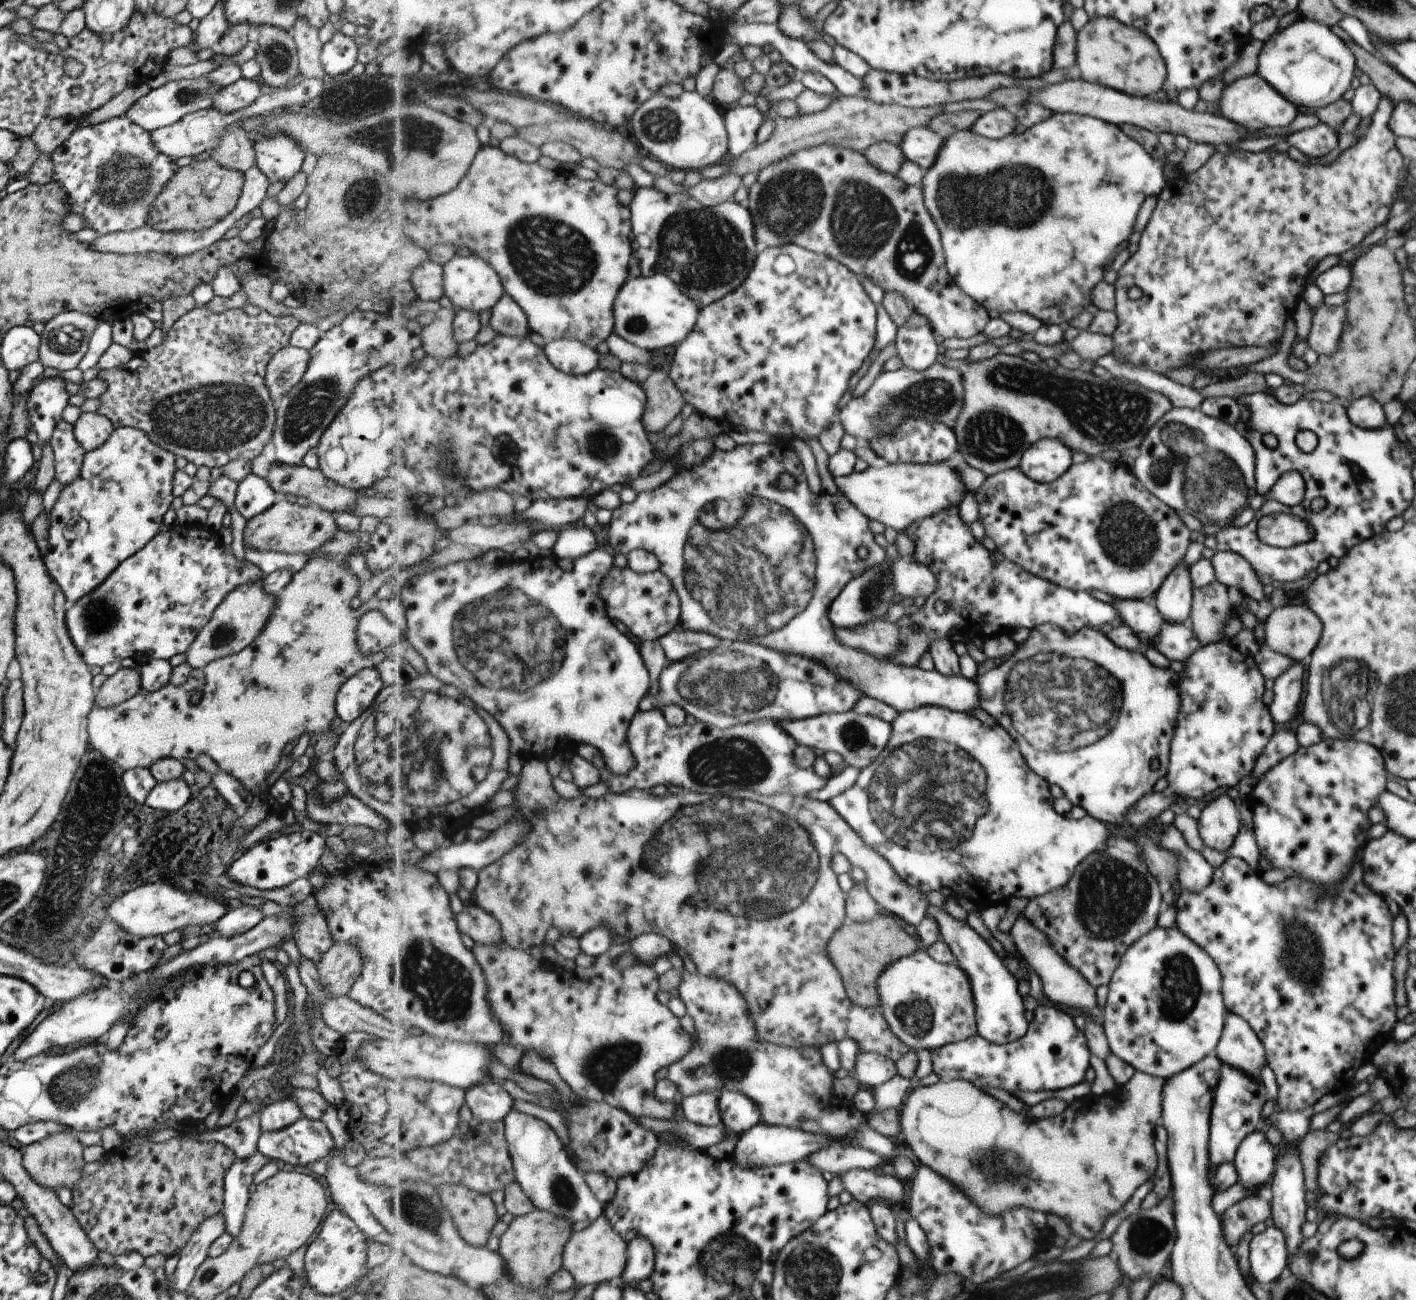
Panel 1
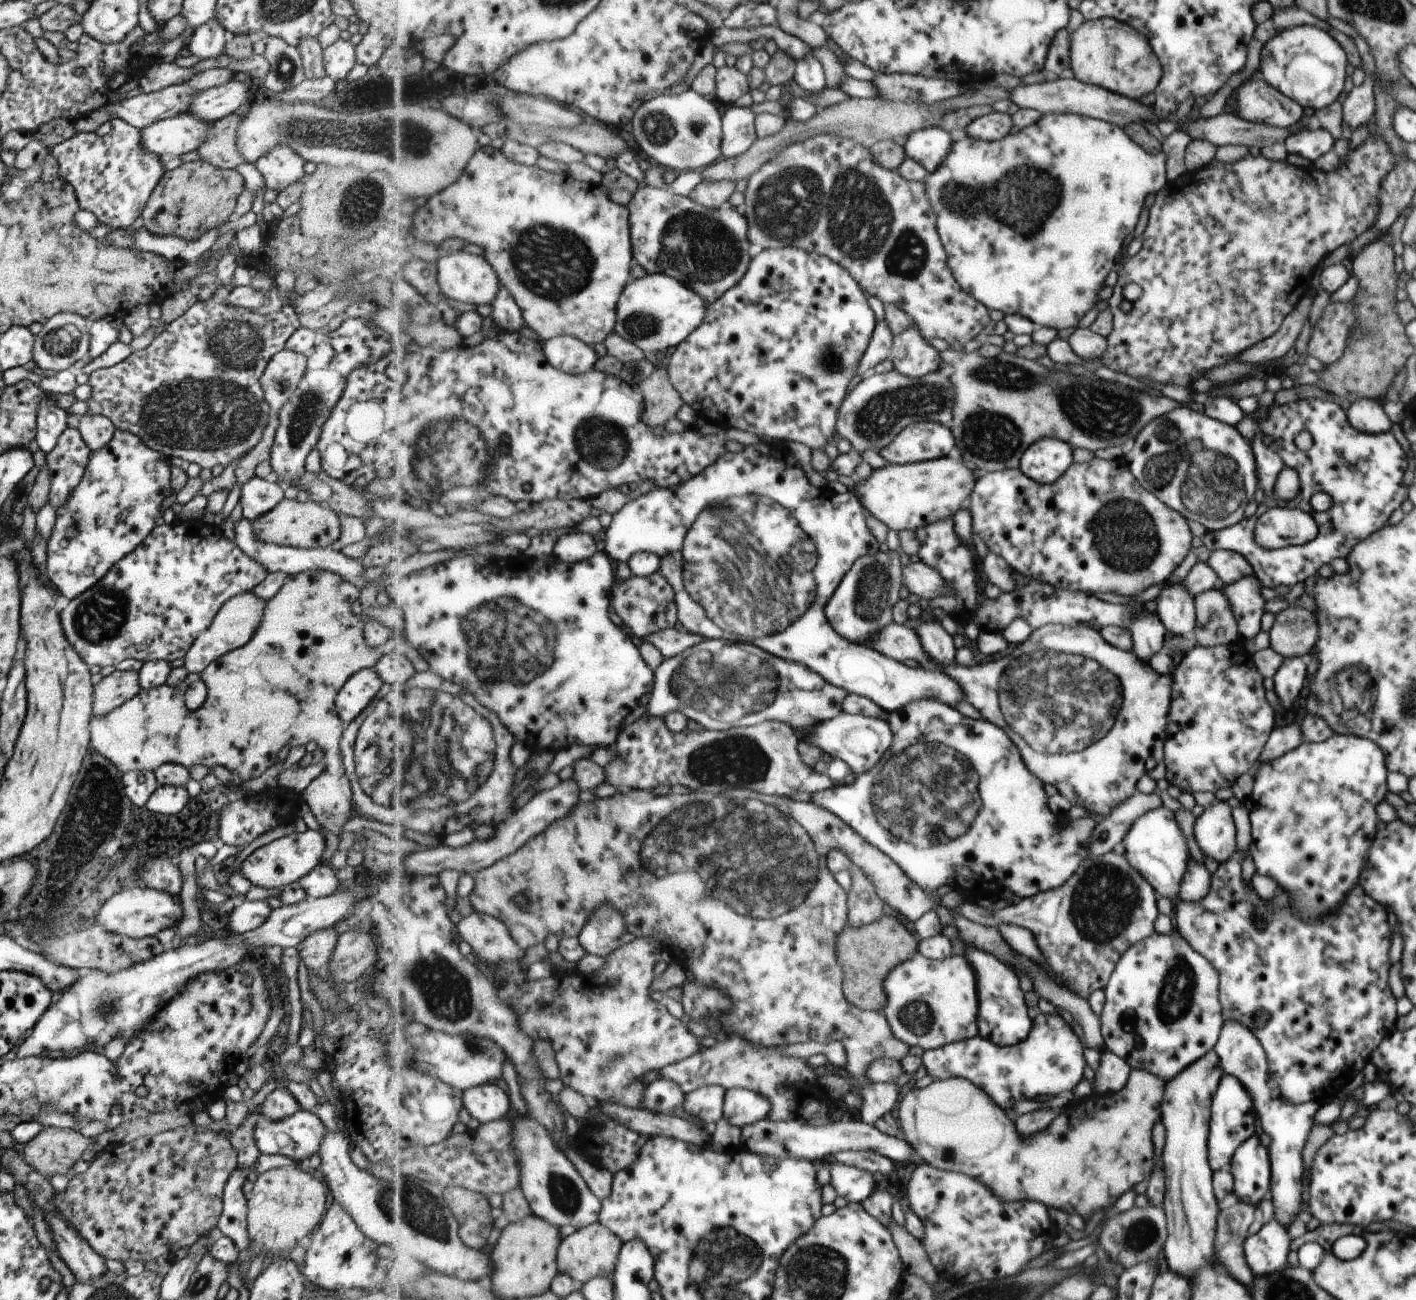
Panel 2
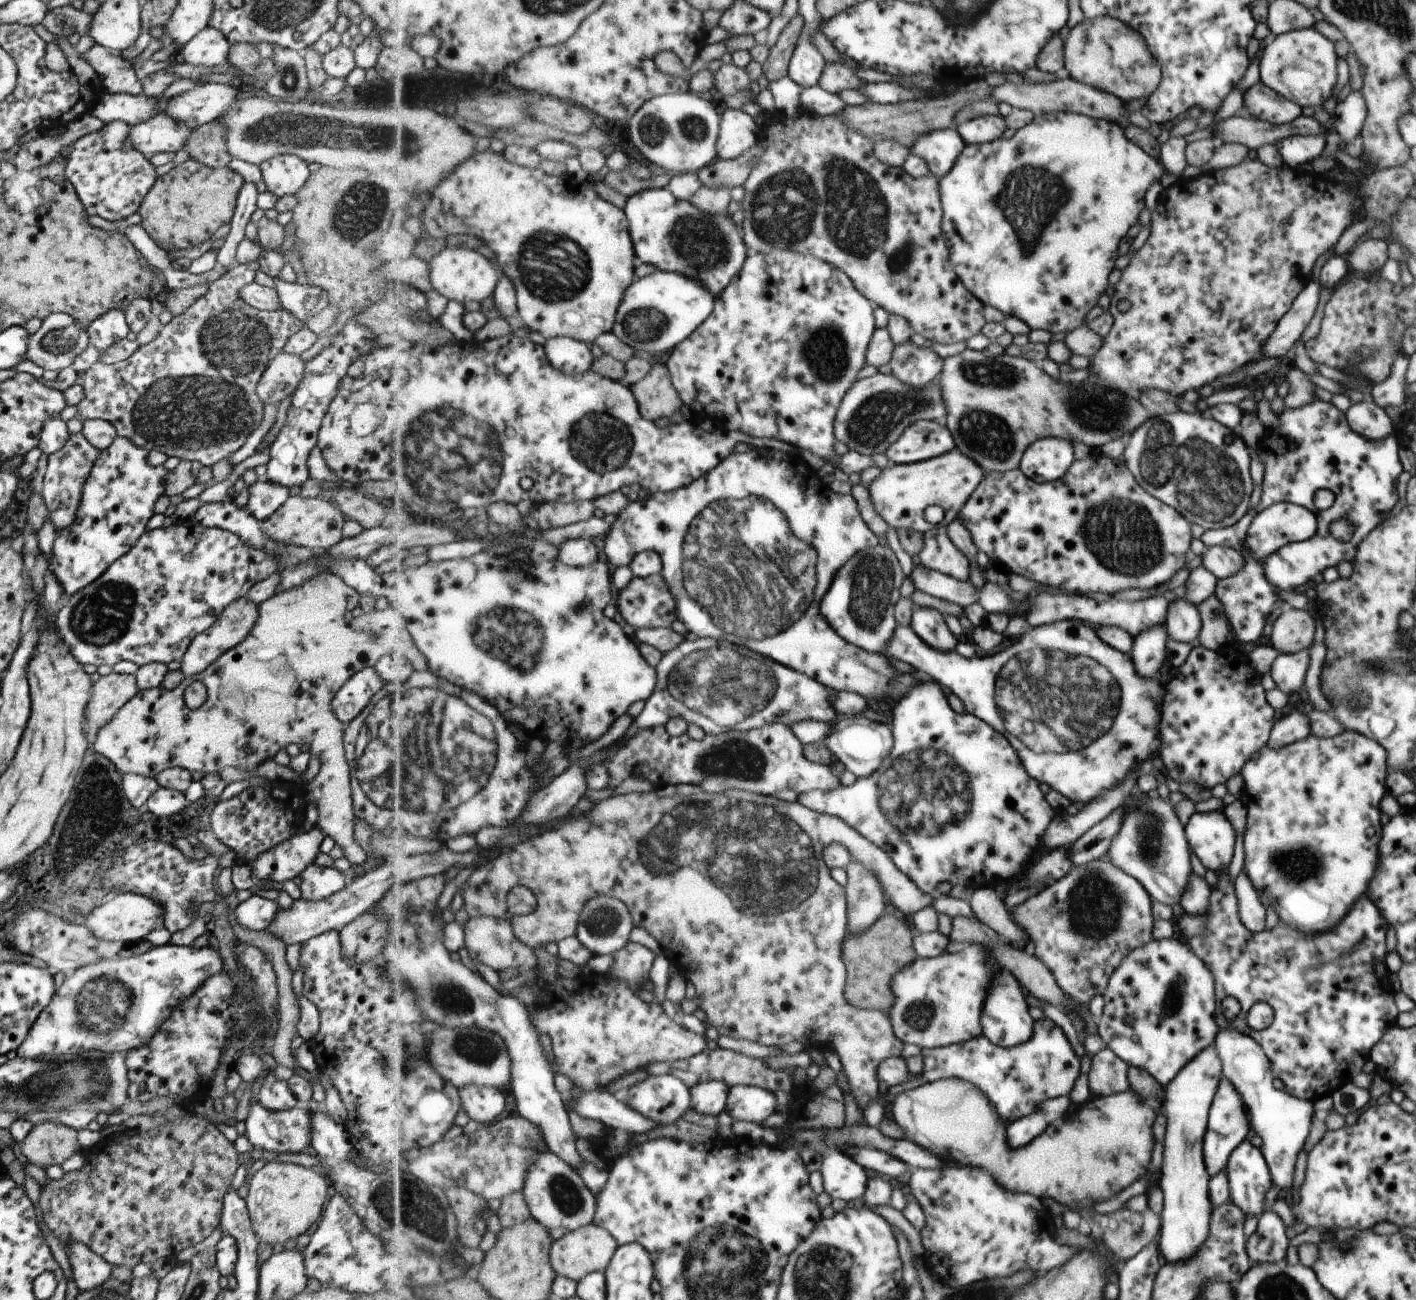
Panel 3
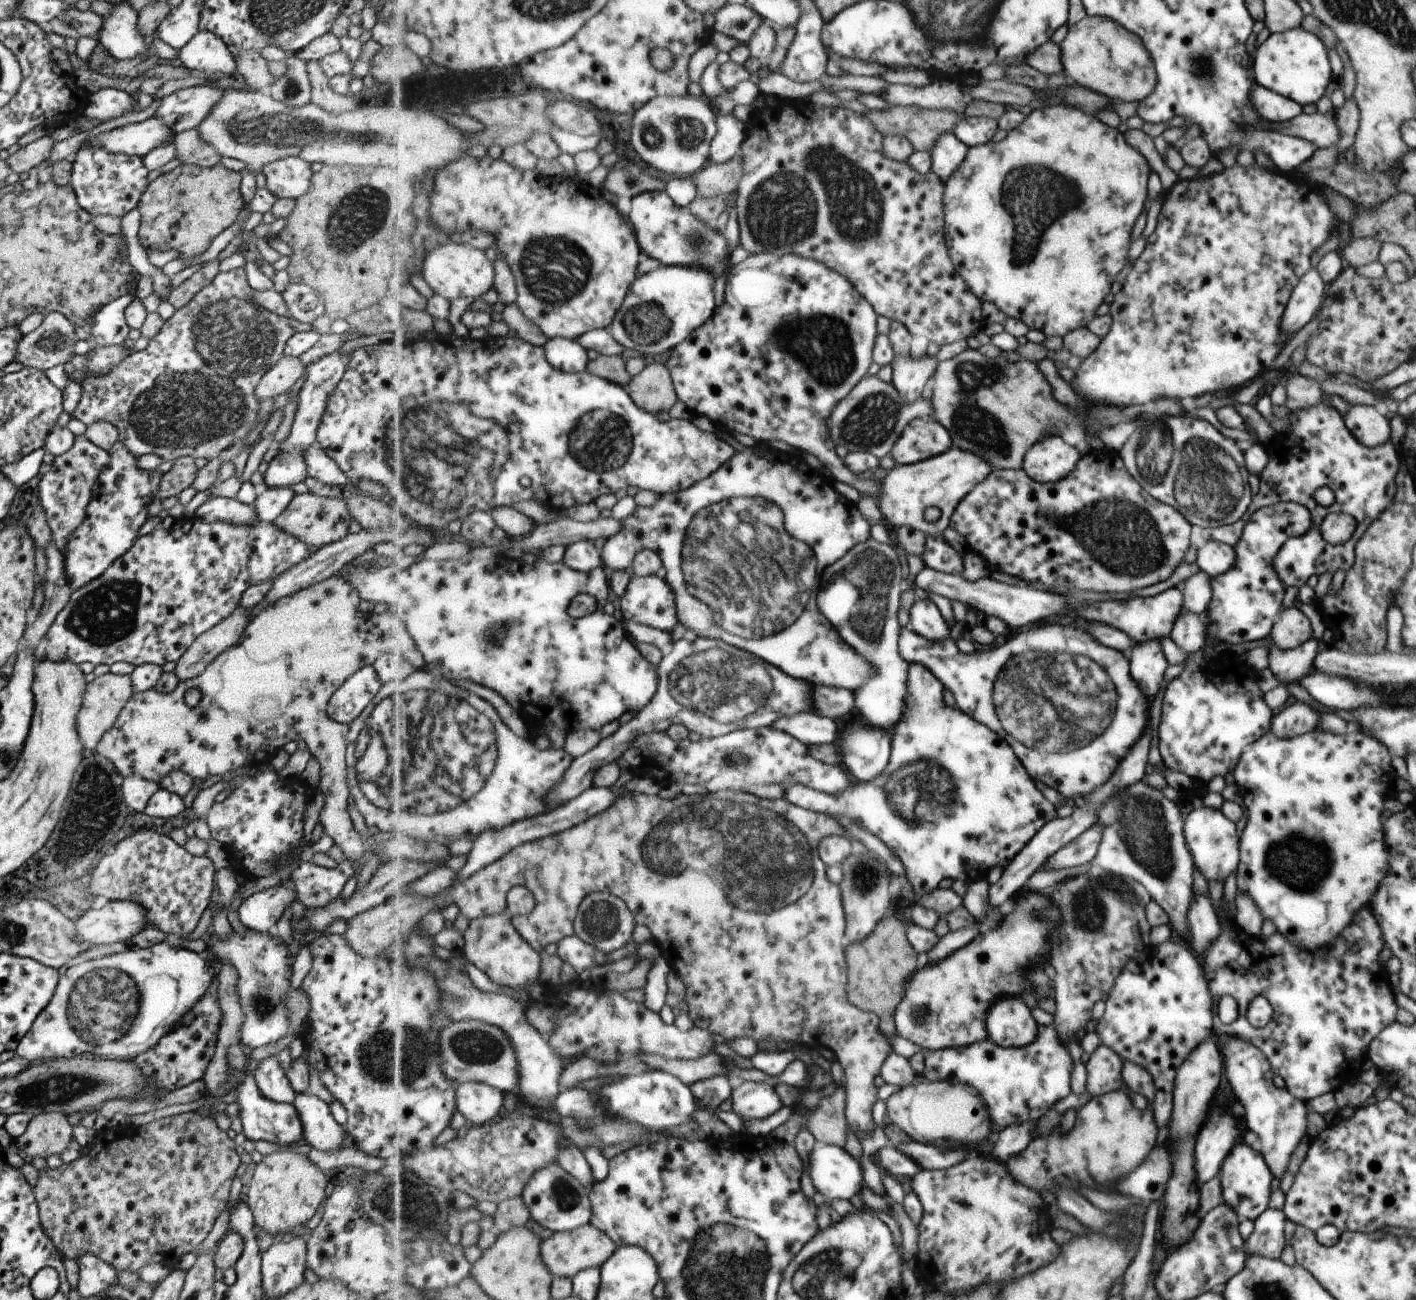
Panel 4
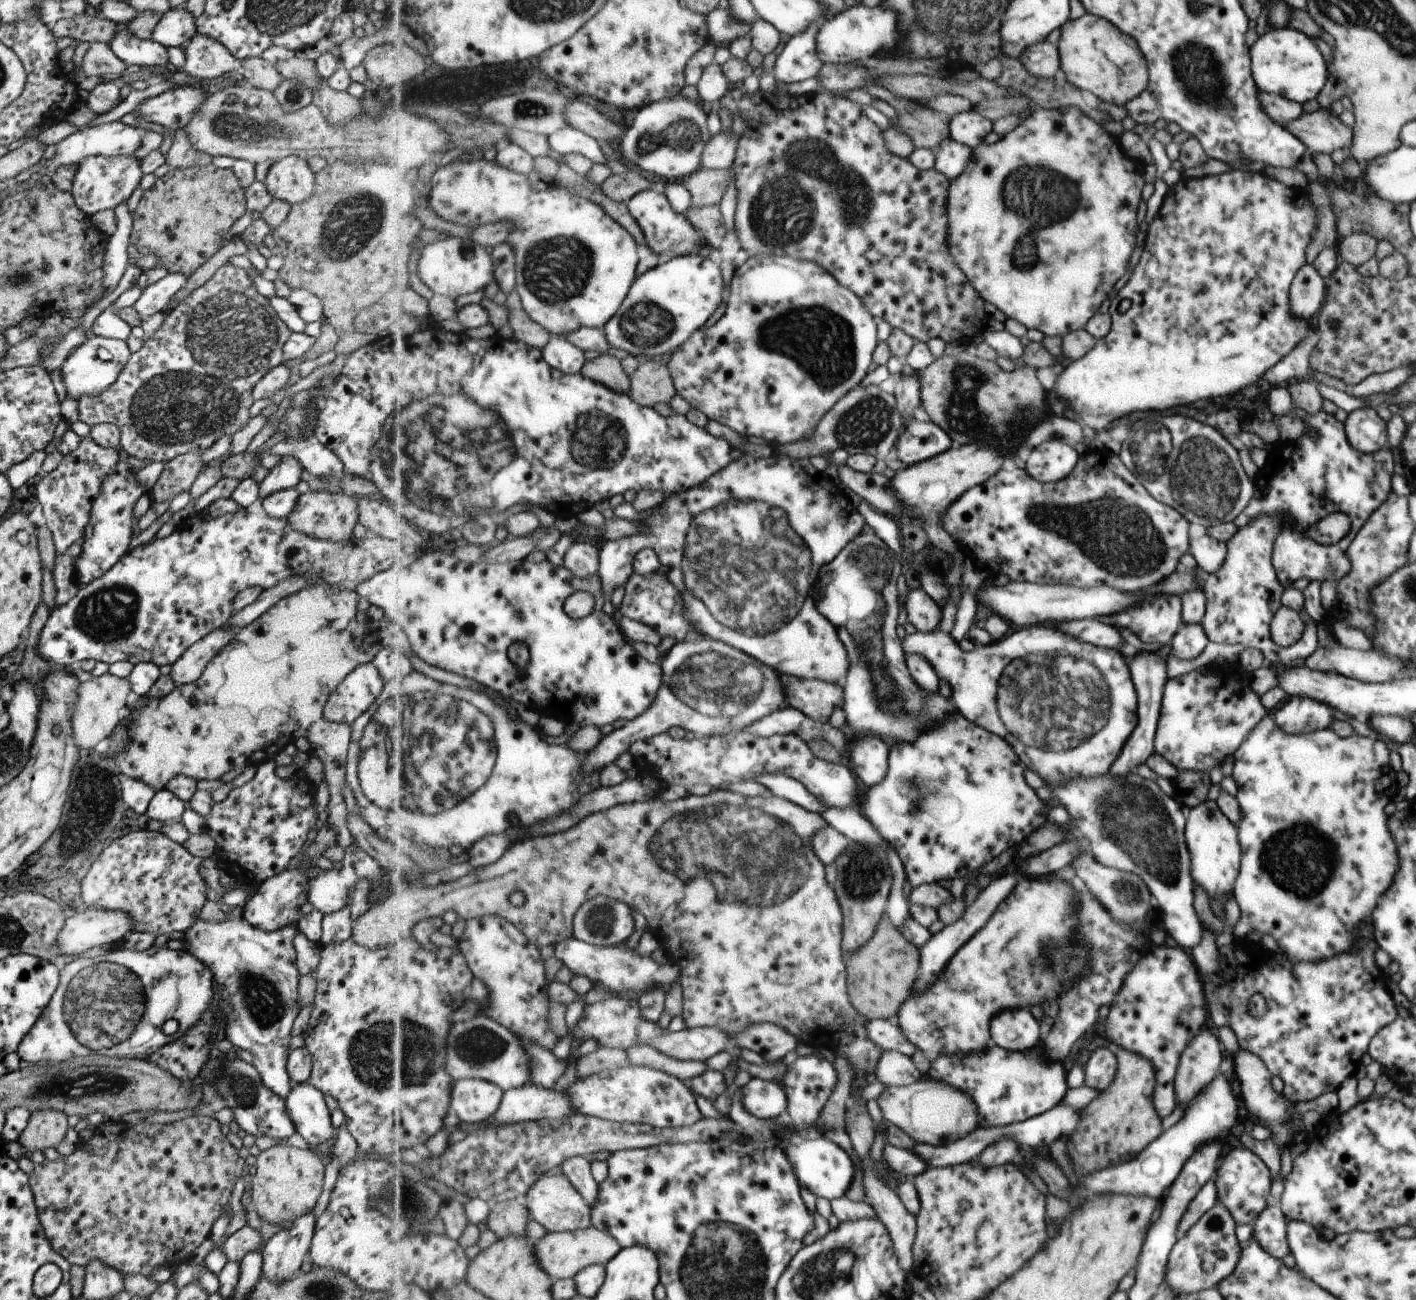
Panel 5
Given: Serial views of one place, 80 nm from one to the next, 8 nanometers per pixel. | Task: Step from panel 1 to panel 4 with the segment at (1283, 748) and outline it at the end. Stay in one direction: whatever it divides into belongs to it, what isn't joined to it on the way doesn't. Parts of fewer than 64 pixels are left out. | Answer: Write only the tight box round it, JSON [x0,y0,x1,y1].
[1270,701,1319,739]

